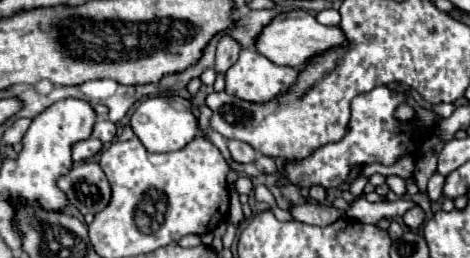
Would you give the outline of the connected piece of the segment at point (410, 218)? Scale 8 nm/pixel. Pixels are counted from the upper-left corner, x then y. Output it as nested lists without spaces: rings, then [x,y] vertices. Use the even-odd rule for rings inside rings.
[[[412,206],[412,208],[402,216],[402,220],[404,220],[404,224],[406,224],[408,228],[418,228],[418,226],[424,222],[424,212],[422,212],[420,206]]]

